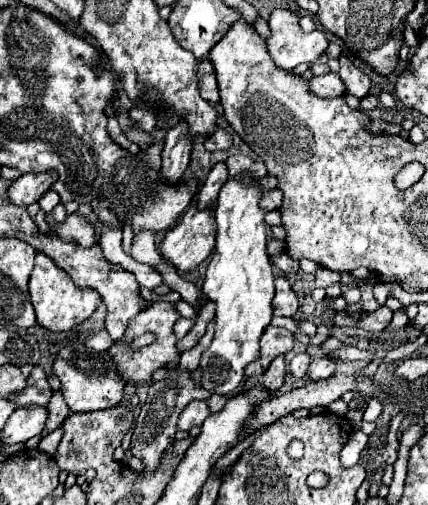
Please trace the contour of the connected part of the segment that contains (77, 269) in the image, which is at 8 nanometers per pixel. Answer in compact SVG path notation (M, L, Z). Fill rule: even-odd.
M20 233L20 239L26 241L28 245L32 245L36 251L48 255L60 269L64 269L72 277L72 281L78 287L90 287L102 297L102 301L108 307L106 331L110 333L110 337L114 341L120 341L124 337L124 331L126 331L130 319L134 319L140 311L144 311L144 307L148 307L148 301L144 301L140 297L140 285L136 283L134 275L124 271L124 269L120 269L118 265L112 265L104 257L104 253L102 253L102 249L98 245L82 249L76 243L64 243L56 233L50 233L50 235L42 235L40 233L40 235L34 235L34 237Z

